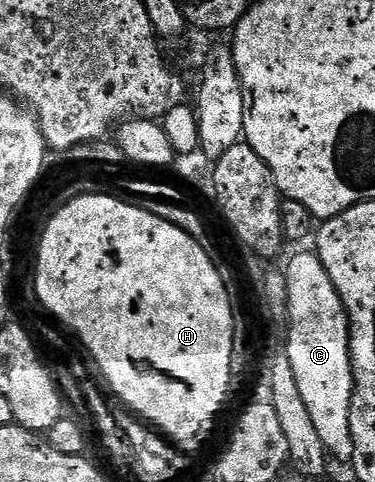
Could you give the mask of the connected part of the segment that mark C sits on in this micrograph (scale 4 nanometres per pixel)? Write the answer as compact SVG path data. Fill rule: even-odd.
M308 252L293 255L291 263L285 266L285 273L290 318L289 329L286 331L288 334L285 353L289 356L289 364L293 364L293 376L297 376L297 389L301 391L301 400L305 400L305 405L309 408L313 425L321 436L321 444L325 444L332 459L340 458L347 464L353 456L353 432L349 428L349 416L355 391L355 377L351 371L351 325L347 322L341 296L333 280L329 280L329 272L325 272L318 254Z

